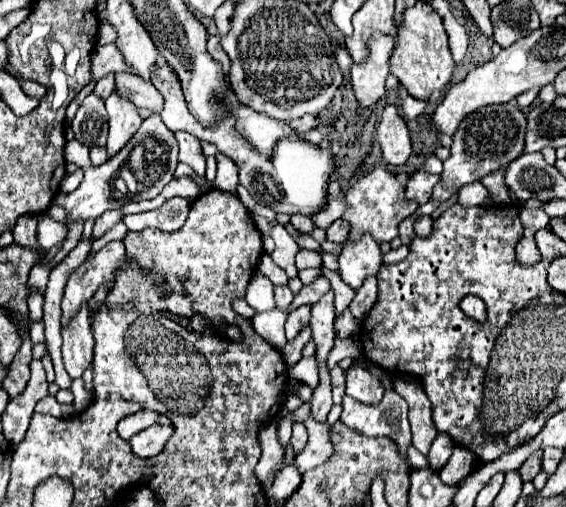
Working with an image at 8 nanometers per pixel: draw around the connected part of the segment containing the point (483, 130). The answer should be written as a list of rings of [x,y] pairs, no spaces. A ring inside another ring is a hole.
[[[512,102],[484,106],[484,108],[478,108],[476,112],[468,114],[460,122],[458,130],[454,132],[454,142],[450,146],[452,154],[450,154],[448,160],[444,160],[442,180],[434,186],[434,192],[432,192],[430,202],[424,204],[424,206],[420,206],[414,216],[406,218],[398,226],[398,238],[402,240],[402,244],[410,244],[410,240],[414,238],[414,220],[416,220],[416,216],[430,214],[432,210],[436,210],[440,206],[440,202],[448,200],[464,184],[478,182],[484,176],[488,176],[490,172],[496,172],[500,168],[506,168],[506,164],[510,164],[512,160],[516,160],[518,156],[522,156],[522,150],[524,150],[524,134],[526,134],[526,116]]]

